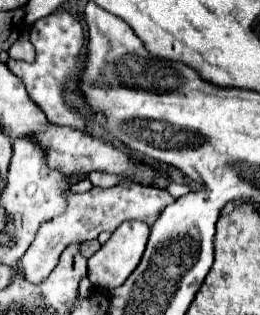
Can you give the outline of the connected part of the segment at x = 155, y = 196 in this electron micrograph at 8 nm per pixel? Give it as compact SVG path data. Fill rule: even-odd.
M120 181L118 185L114 185L110 189L92 187L86 193L70 191L66 195L66 201L68 201L66 211L40 225L36 241L32 241L26 255L22 257L22 269L26 273L26 279L30 279L30 281L44 281L46 275L50 275L52 269L56 267L60 253L70 243L76 243L76 241L84 243L84 241L96 239L102 231L112 233L120 223L124 223L128 219L138 219L138 221L144 221L146 225L152 225L158 219L158 215L162 213L162 209L168 207L170 203L174 203L176 199L166 189L154 189L154 187L144 187L144 185L130 183L130 181Z

